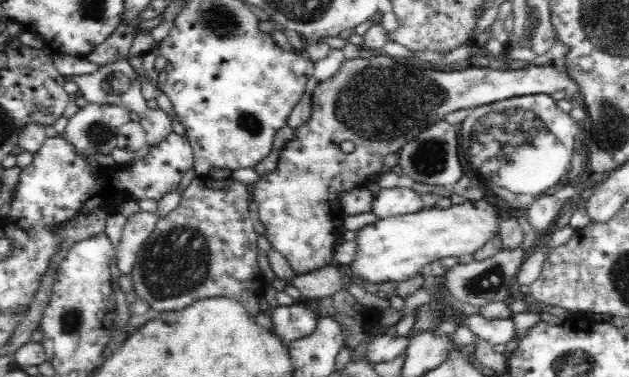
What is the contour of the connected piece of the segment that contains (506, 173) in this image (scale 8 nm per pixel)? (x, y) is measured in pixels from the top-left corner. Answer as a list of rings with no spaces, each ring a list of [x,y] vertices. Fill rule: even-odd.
[[[539,94],[475,107],[461,123],[461,129],[471,141],[467,149],[467,161],[471,169],[479,179],[495,183],[493,187],[489,185],[489,189],[499,199],[525,213],[534,202],[533,195],[541,195],[545,189],[570,179],[571,156],[575,151],[573,145],[575,138],[582,132],[582,124],[561,111],[552,96]],[[471,129],[473,133],[469,137]]]

